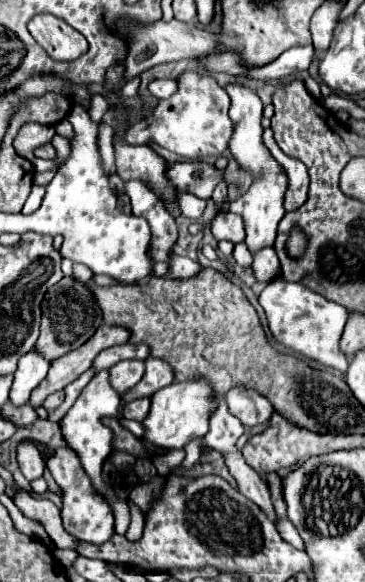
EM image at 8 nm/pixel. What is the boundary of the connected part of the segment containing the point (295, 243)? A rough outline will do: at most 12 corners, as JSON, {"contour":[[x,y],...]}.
{"contour":[[298,226],[290,232],[288,254],[300,258],[306,250],[306,236]]}

